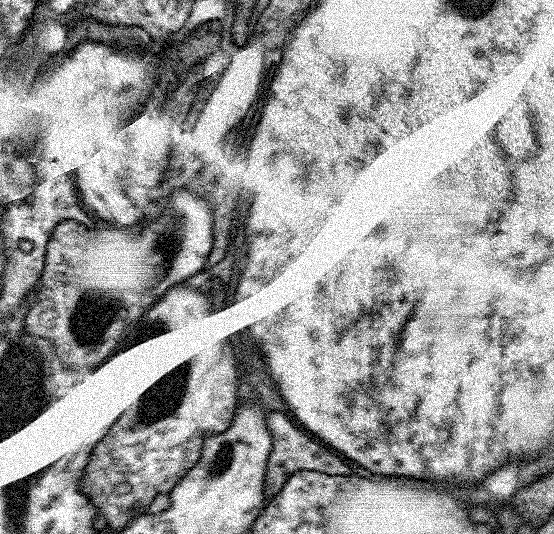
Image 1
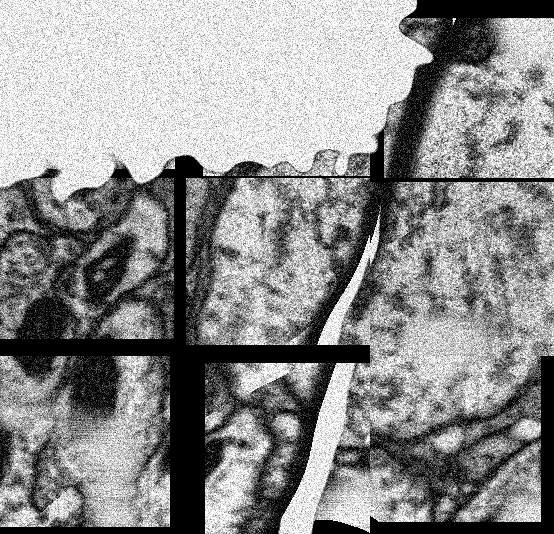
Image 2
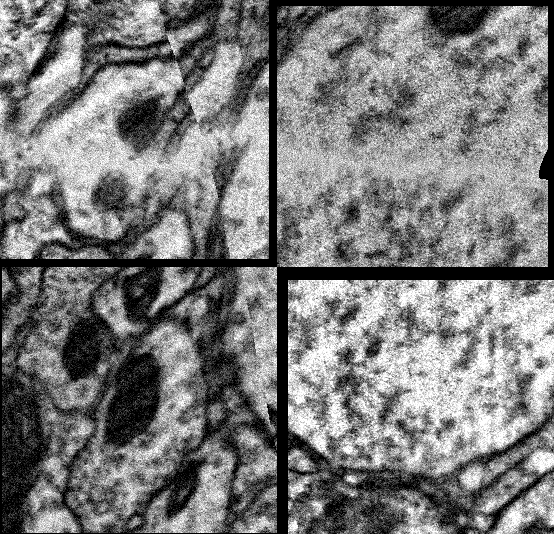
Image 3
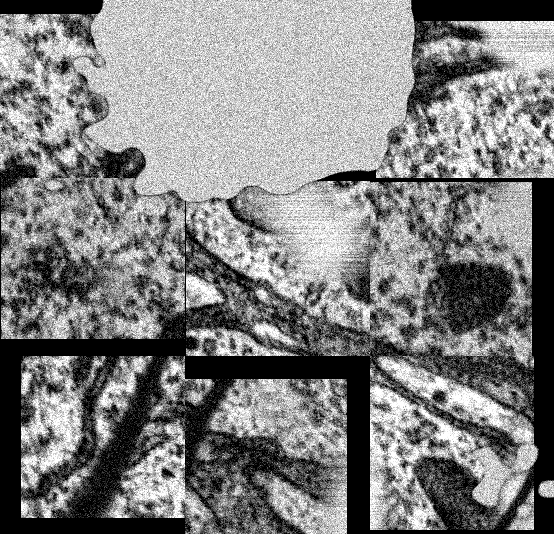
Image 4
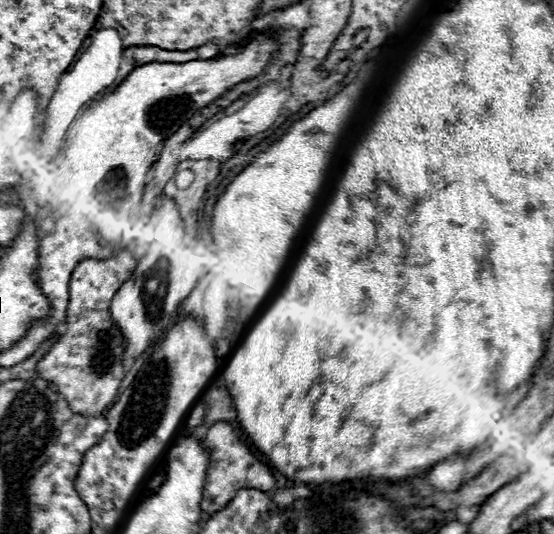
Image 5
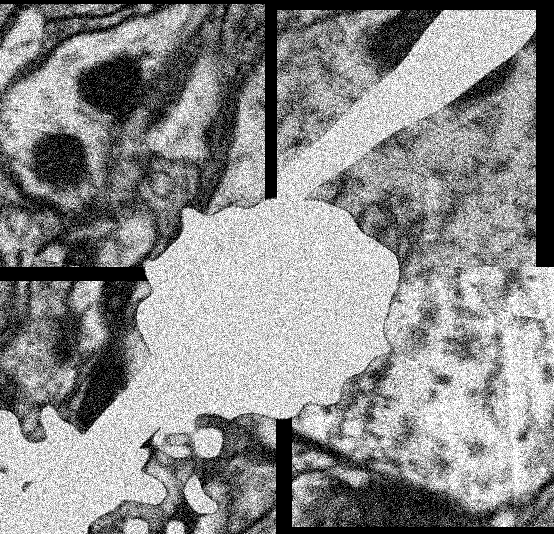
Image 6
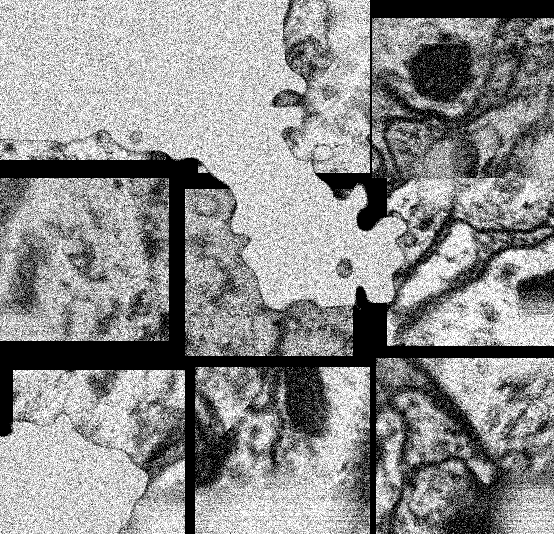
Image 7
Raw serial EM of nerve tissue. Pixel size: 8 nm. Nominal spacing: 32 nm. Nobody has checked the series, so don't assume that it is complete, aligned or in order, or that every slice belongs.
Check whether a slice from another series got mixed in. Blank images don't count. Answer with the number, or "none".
4

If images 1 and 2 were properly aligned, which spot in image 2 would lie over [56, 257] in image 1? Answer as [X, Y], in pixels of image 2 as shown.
[7, 266]

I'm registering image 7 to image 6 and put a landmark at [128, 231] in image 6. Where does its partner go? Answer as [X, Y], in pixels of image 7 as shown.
[504, 115]

